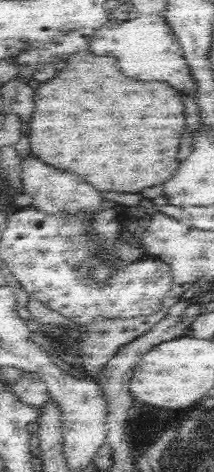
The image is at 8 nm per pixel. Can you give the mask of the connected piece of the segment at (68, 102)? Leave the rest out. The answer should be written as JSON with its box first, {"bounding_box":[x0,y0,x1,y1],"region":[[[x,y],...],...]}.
{"bounding_box":[24,49,185,192],"region":[[[89,49],[69,56],[67,58],[67,66],[53,80],[41,84],[34,90],[34,104],[35,112],[33,112],[33,118],[30,118],[27,128],[24,129],[24,132],[29,137],[32,154],[41,162],[45,162],[45,164],[49,162],[57,170],[67,170],[67,172],[77,174],[79,178],[83,178],[85,182],[89,182],[91,186],[95,186],[101,192],[111,192],[111,190],[113,192],[141,192],[145,188],[151,188],[151,186],[157,186],[157,184],[163,184],[163,182],[171,180],[175,176],[175,172],[177,172],[177,166],[179,166],[177,150],[179,150],[179,140],[181,140],[183,130],[185,130],[183,102],[179,100],[175,90],[169,84],[165,84],[165,82],[137,82],[137,80],[131,80],[131,78],[123,76],[119,72],[117,60],[111,58],[111,56],[93,56]]]}

